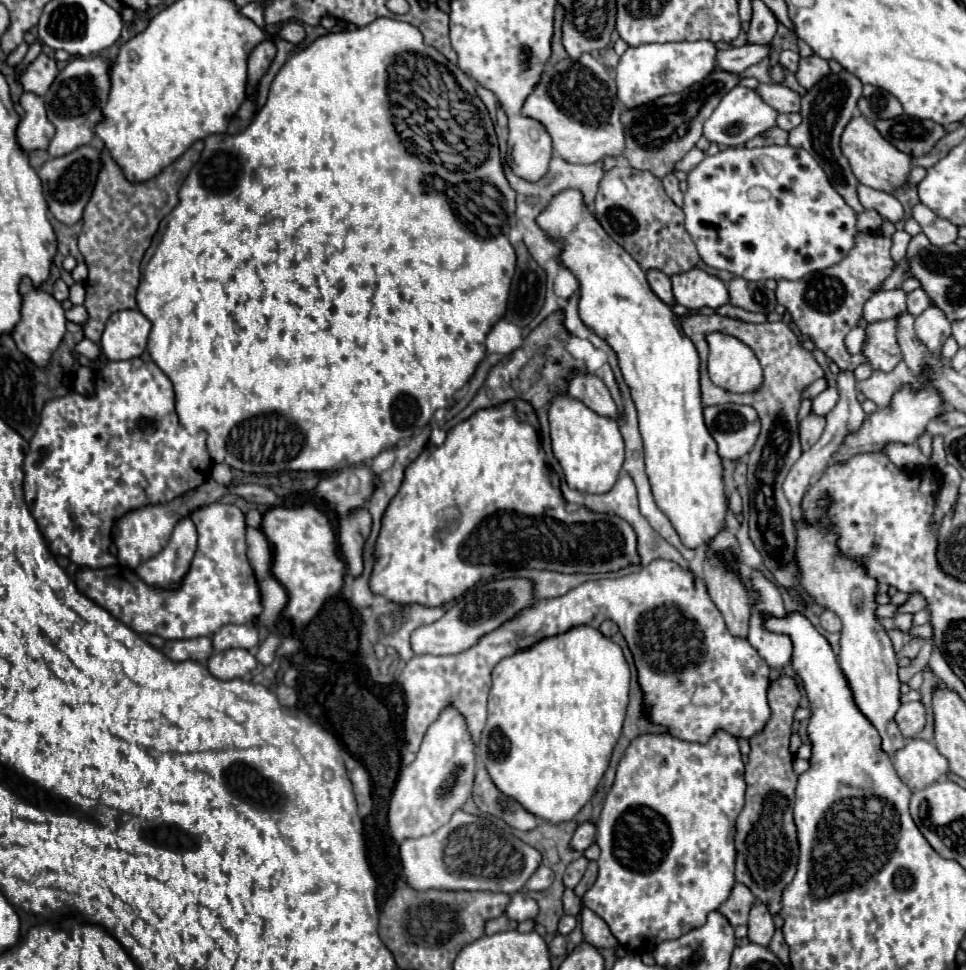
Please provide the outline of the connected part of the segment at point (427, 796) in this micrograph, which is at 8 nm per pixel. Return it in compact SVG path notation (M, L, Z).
M444 709L434 721L422 741L416 759L402 769L398 785L390 799L388 827L392 839L402 843L410 837L432 835L446 825L454 811L458 811L472 795L472 781L476 773L474 743L466 731L466 721L456 709Z

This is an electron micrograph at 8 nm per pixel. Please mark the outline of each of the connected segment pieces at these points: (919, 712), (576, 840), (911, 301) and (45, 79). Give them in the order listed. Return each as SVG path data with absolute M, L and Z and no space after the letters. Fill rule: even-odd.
M920 701L902 703L894 717L898 729L902 731L902 735L906 739L916 737L924 729L924 719L926 719L926 713L924 713L924 705Z
M592 823L578 825L578 829L576 829L576 833L574 833L572 841L570 841L570 849L584 853L590 847L590 843L594 841L594 833L596 833L596 827Z
M914 289L912 293L906 295L906 307L908 307L908 313L912 313L914 317L918 317L928 305L930 305L928 295L926 295L922 289Z
M40 53L38 59L32 65L28 65L28 69L22 73L20 83L22 83L24 91L36 93L36 95L42 97L48 91L48 87L52 85L56 75L58 75L56 61Z

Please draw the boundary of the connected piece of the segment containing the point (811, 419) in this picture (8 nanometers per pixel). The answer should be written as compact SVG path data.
M810 413L806 419L800 421L800 441L804 451L808 451L820 439L824 427L826 427L826 417L822 415Z

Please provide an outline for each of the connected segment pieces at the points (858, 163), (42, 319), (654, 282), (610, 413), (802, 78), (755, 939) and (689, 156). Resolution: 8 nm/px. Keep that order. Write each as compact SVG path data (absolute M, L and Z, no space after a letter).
M856 115L852 117L852 121L844 127L844 133L842 133L842 141L840 141L840 147L842 147L842 153L844 157L848 159L850 163L850 169L852 173L856 175L856 179L862 183L862 185L868 185L872 189L880 189L880 191L886 191L886 193L892 193L894 189L902 187L906 183L906 177L912 169L910 165L910 157L902 151L898 151L894 145L890 145L880 133L878 129L862 115Z
M22 277L20 295L22 295L20 321L14 325L14 329L12 329L10 335L12 335L12 339L18 345L18 349L24 355L28 355L36 365L44 367L50 361L54 349L58 347L58 343L62 341L62 337L66 333L64 309L62 309L62 305L50 293L46 293L42 287L36 287L28 277Z
M656 269L648 271L646 277L648 277L648 283L650 283L652 291L654 291L666 305L672 307L676 301L674 301L674 295L672 295L672 283L670 283L670 277L664 275L662 271L656 271Z
M578 373L570 381L570 397L582 401L584 405L588 405L588 409L592 409L602 417L610 419L618 417L616 403L612 401L606 385L592 373Z
M810 55L810 57L802 57L800 59L798 71L796 71L796 79L804 89L810 89L812 85L816 85L816 81L820 81L828 73L830 73L828 61L820 59L816 55Z
M754 903L748 915L748 939L750 943L768 947L774 935L774 923L768 907L764 903Z
M692 147L692 149L674 165L674 169L688 173L688 171L692 171L702 159L704 159L704 153L702 153L698 147Z

